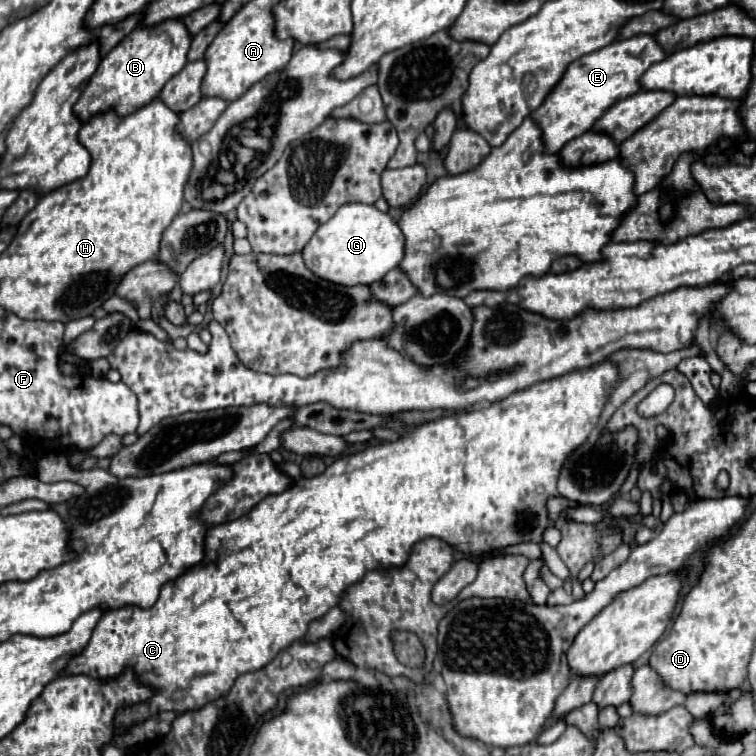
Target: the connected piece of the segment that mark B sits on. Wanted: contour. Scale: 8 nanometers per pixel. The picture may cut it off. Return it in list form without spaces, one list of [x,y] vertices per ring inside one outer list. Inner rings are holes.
[[[167,19],[151,27],[137,27],[137,31],[131,31],[113,51],[105,55],[97,75],[93,75],[89,87],[85,87],[77,101],[77,115],[85,121],[109,109],[115,109],[117,115],[131,115],[145,103],[151,103],[165,83],[185,67],[191,41],[193,37],[181,19]]]

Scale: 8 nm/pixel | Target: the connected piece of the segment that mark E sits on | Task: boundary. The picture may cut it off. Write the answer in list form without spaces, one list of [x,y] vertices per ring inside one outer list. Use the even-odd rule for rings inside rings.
[[[635,35],[629,39],[619,39],[617,43],[611,43],[609,47],[603,47],[601,51],[583,55],[581,59],[577,59],[577,63],[573,63],[573,67],[569,67],[569,71],[565,71],[565,79],[561,79],[561,83],[557,83],[557,87],[547,95],[545,103],[541,103],[541,107],[537,111],[533,111],[533,119],[537,119],[537,123],[541,123],[541,131],[545,131],[545,151],[561,151],[561,147],[569,141],[575,139],[577,135],[583,135],[585,131],[591,131],[591,127],[607,113],[607,109],[611,109],[619,99],[625,99],[629,95],[635,95],[639,91],[643,91],[641,85],[641,77],[643,73],[667,59],[669,53],[663,51],[663,47],[657,43],[657,39],[653,35]]]

